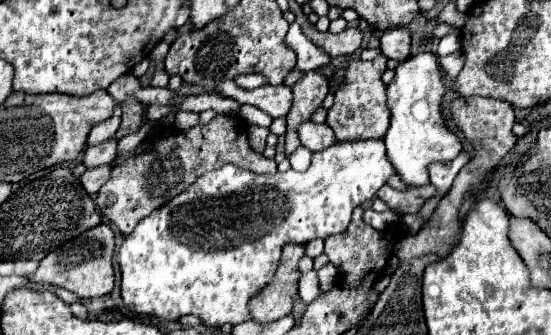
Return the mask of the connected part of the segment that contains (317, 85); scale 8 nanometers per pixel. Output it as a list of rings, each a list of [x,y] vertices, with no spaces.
[[[308,71],[304,79],[300,79],[294,87],[294,101],[292,101],[292,111],[288,113],[288,131],[286,131],[286,155],[292,155],[296,147],[300,147],[298,127],[304,121],[310,121],[316,109],[322,107],[324,97],[328,95],[328,81],[324,75],[318,71]]]

